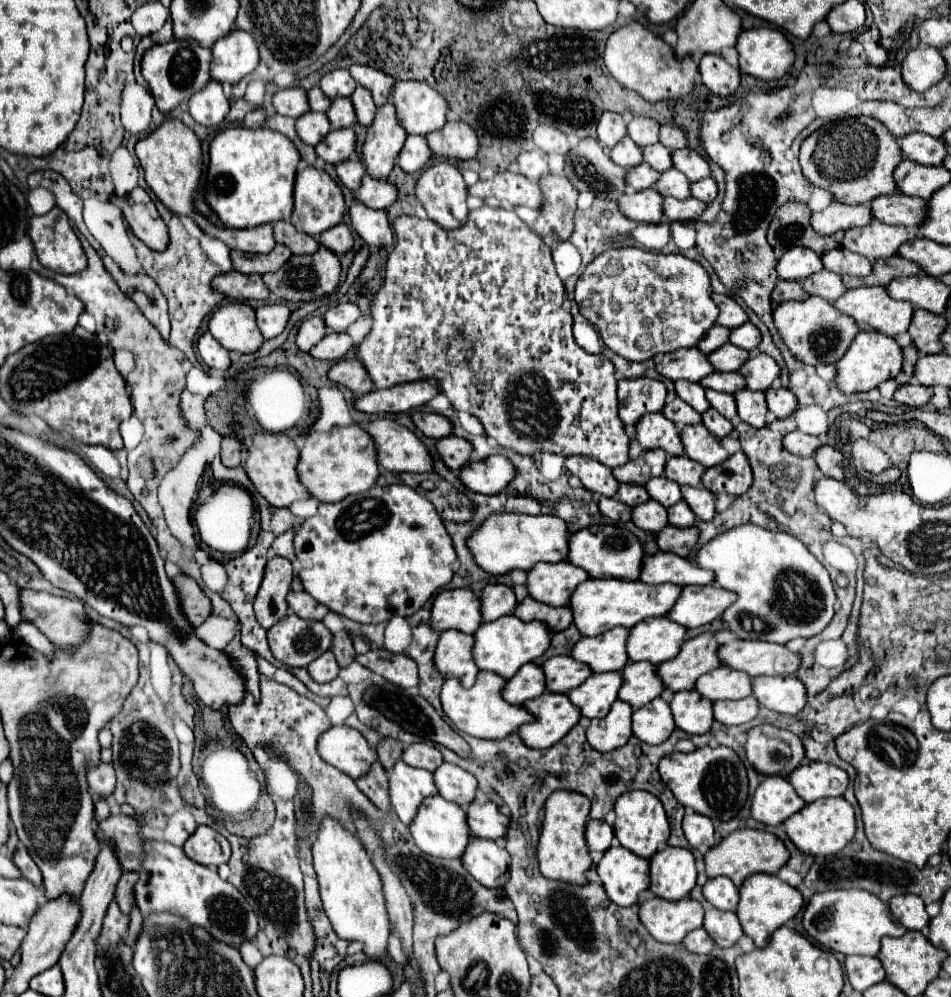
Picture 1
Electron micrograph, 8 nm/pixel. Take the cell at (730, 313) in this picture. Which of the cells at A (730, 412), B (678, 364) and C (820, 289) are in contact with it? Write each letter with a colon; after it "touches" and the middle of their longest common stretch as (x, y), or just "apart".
A: apart
B: apart
C: apart

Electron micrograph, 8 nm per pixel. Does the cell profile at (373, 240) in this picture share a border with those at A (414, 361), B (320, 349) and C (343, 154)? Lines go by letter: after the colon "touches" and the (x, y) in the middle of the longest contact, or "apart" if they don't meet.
A: touches (392, 232)
B: apart
C: apart

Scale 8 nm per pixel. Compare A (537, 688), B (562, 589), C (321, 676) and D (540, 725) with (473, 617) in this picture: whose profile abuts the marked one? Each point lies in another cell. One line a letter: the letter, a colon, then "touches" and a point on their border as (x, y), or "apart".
A: apart
B: apart
C: apart
D: apart

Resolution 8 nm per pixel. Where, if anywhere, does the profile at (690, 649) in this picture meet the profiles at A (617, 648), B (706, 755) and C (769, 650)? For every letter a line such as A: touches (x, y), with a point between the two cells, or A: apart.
A: apart
B: apart
C: touches (715, 655)

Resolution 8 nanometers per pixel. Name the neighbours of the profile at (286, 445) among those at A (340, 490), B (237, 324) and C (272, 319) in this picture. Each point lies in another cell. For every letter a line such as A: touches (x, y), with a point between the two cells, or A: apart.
A: touches (298, 475)
B: apart
C: apart

